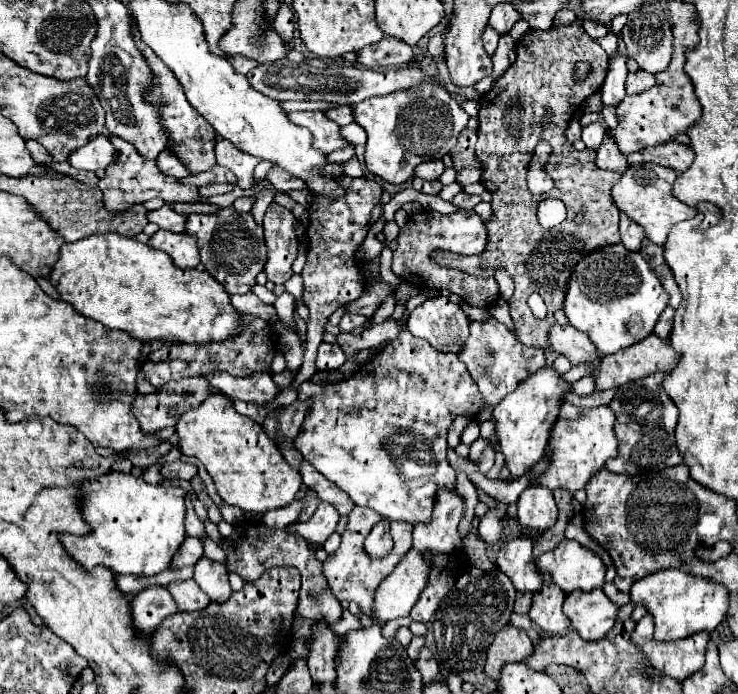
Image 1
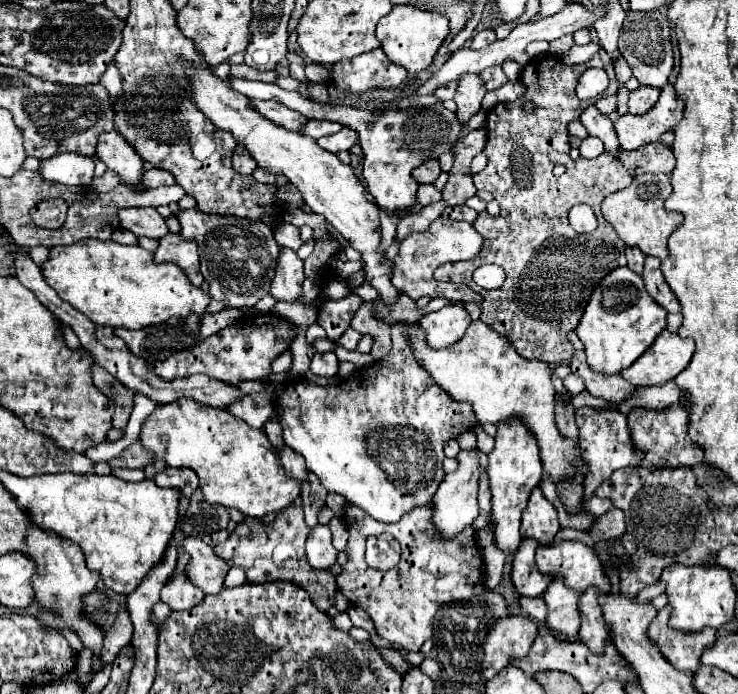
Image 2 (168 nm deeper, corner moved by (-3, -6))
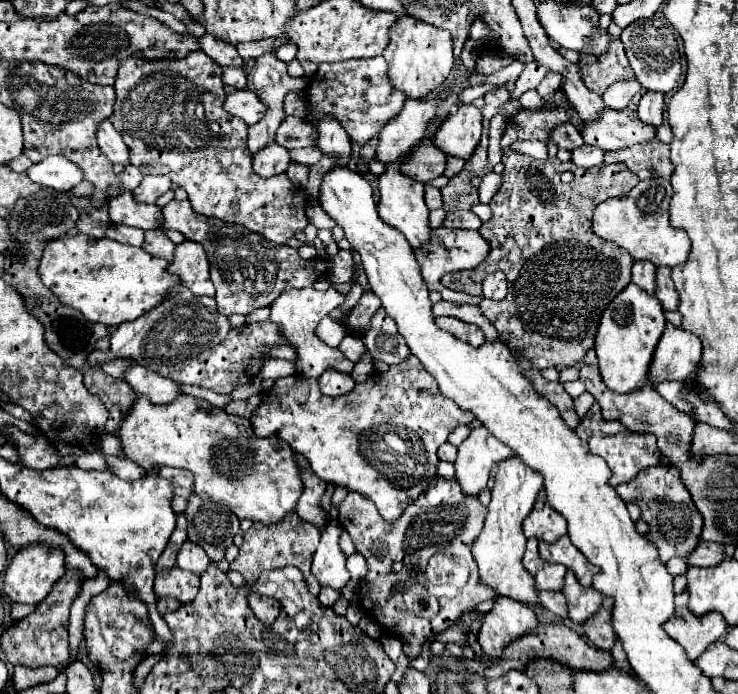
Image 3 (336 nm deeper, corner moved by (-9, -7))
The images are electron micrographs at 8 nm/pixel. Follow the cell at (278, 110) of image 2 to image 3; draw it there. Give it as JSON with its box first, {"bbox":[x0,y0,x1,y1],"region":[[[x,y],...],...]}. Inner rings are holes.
{"bbox":[223,91,265,125],"region":[[[233,91],[225,97],[223,109],[239,119],[243,119],[247,125],[255,125],[265,115],[265,105],[259,101],[255,93],[245,91]]]}

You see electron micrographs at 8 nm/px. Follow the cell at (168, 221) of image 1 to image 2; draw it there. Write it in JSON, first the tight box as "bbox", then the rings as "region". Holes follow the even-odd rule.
{"bbox":[119,208,169,238],"region":[[[127,208],[119,210],[121,228],[133,232],[135,236],[149,236],[149,238],[163,238],[169,234],[165,218],[155,208]]]}

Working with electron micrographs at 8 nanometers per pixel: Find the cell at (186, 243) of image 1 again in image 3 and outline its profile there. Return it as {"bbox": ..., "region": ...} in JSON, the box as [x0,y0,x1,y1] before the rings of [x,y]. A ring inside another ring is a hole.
{"bbox":[169,241,215,295],"region":[[[183,241],[175,247],[175,259],[169,271],[181,279],[185,287],[195,295],[215,295],[215,287],[209,279],[209,261],[203,247],[195,241]]]}

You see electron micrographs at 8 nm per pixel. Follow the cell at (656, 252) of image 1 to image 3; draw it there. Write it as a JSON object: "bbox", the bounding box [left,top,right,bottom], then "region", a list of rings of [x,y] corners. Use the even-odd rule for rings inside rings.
{"bbox":[655,267,679,311],"region":[[[657,267],[657,291],[655,297],[661,301],[663,309],[675,311],[679,305],[679,295],[671,281],[671,267]]]}

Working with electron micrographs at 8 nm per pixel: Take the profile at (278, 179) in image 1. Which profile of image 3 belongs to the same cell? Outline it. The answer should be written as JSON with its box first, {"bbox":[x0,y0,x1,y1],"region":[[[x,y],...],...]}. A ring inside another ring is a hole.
{"bbox":[253,143,289,177],"region":[[[271,143],[267,149],[261,149],[253,157],[253,169],[261,177],[273,177],[277,173],[285,173],[289,165],[289,151],[281,145]]]}

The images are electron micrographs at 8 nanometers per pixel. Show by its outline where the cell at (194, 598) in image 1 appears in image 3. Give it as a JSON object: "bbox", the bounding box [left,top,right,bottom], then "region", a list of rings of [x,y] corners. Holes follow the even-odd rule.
{"bbox":[155,567,199,603],"region":[[[171,567],[155,575],[157,597],[177,597],[181,603],[189,603],[195,599],[197,591],[199,591],[199,575],[191,571]]]}

